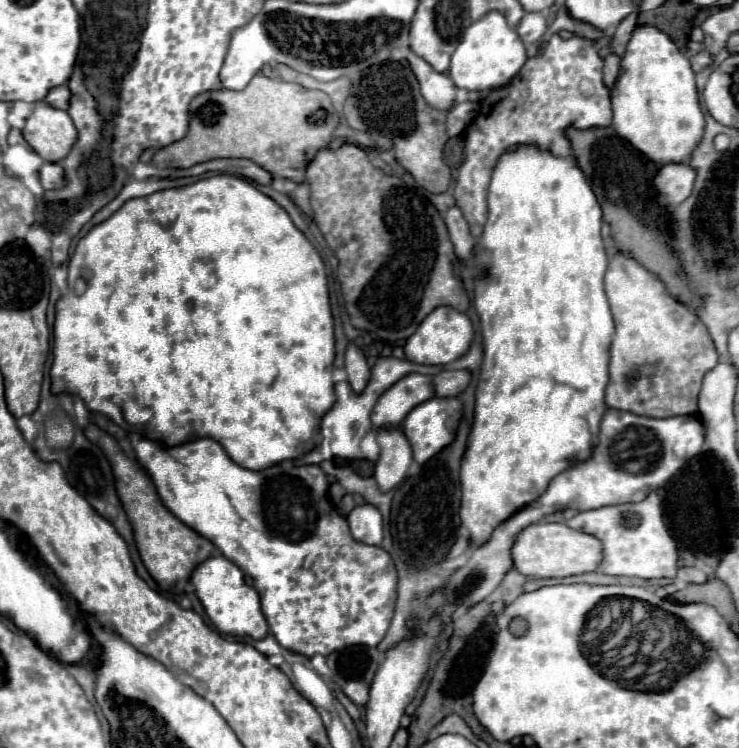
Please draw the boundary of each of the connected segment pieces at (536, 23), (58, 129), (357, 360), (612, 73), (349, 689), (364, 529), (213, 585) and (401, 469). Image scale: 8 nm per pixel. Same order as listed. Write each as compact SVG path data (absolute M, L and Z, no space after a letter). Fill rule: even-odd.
M528 12L528 14L524 14L516 32L522 38L522 42L526 42L526 44L538 42L546 32L546 20L542 18L540 12Z
M38 102L22 130L24 140L46 160L60 162L76 142L76 128L68 112Z
M352 342L346 350L346 372L348 372L348 384L356 394L362 394L368 380L370 380L370 368L366 364L366 358L360 348L356 348Z
M608 54L604 58L604 82L608 88L612 88L616 76L618 76L618 70L620 70L620 58L616 54Z
M350 646L326 656L332 682L356 704L368 702L370 684L384 656L376 648Z
M360 504L348 514L350 532L358 542L378 546L382 542L382 514L374 504Z
M210 556L204 562L200 562L192 572L192 584L195 594L198 594L210 622L226 634L240 634L240 636L252 636L256 640L264 638L268 634L266 618L260 610L260 596L258 592L244 582L242 570L224 556Z
M378 430L376 442L380 444L380 458L376 462L374 478L382 492L396 488L408 472L412 462L412 450L406 442L402 430L394 430L394 434L386 434L386 430Z

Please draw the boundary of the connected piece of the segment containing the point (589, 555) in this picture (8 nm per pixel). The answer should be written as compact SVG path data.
M538 522L526 526L512 544L514 568L526 578L568 578L574 574L594 572L602 560L602 544L590 534L570 530L566 524Z

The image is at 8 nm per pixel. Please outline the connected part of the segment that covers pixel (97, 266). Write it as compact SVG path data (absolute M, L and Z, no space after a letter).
M216 174L212 178L204 178L198 180L194 184L188 186L180 186L180 188L168 188L168 190L160 190L150 194L148 198L132 198L128 200L118 212L114 212L106 222L94 226L76 246L74 256L70 258L68 264L68 286L70 292L56 304L56 324L54 324L54 364L52 364L52 392L70 392L70 394L78 394L84 404L90 410L98 410L104 416L108 416L110 420L114 420L118 426L124 428L124 420L130 426L142 426L144 430L132 430L132 432L142 432L148 438L154 440L164 440L168 446L174 444L182 444L188 440L196 440L196 438L214 438L222 444L222 448L228 452L228 456L238 462L240 466L246 466L248 470L264 470L266 466L272 466L274 462L282 462L282 460L290 460L290 458L298 458L302 454L308 452L310 442L314 440L316 432L318 432L318 422L320 418L330 410L330 406L334 404L334 382L332 382L332 364L334 364L334 320L332 320L332 312L330 312L330 300L328 300L328 286L326 286L326 272L324 272L324 262L318 256L318 252L314 250L314 246L308 242L308 238L292 224L290 216L286 214L286 210L282 210L282 206L278 206L272 198L268 198L266 194L262 194L258 188L254 188L248 180L240 178L240 176L230 176L230 174Z

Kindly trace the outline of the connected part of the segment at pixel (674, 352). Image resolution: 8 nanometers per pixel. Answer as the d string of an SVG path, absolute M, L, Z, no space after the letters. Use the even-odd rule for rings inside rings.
M624 252L612 256L604 286L616 324L614 342L610 344L610 384L606 388L606 406L650 418L696 414L702 378L720 358L708 328L700 322L694 310L672 298L666 286L650 270Z

